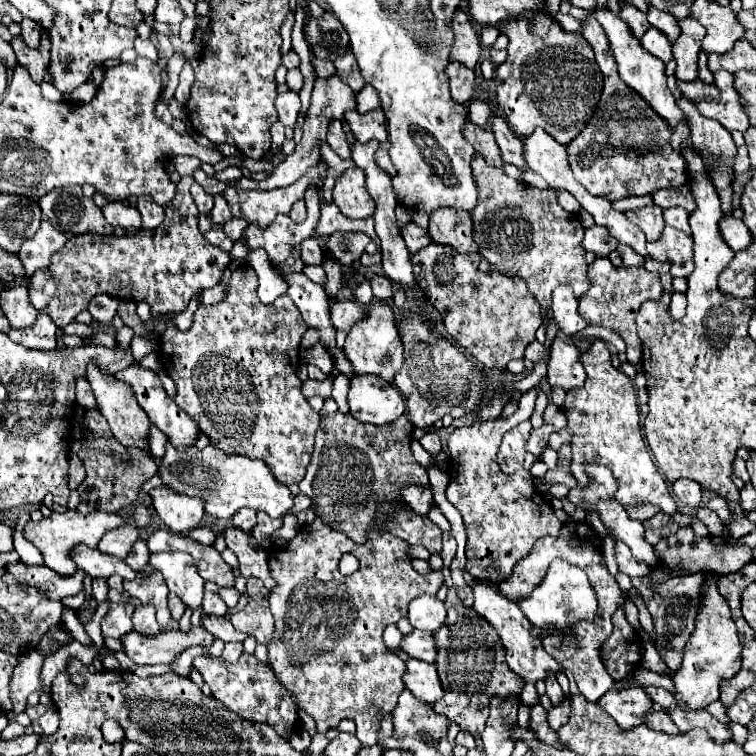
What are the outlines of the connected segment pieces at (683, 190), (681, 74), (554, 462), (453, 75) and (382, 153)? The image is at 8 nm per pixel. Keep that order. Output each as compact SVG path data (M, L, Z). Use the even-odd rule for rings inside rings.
M677 187L677 189L659 189L653 193L655 205L669 209L669 207L683 207L687 211L695 209L695 199L689 187Z
M695 19L679 21L681 35L673 43L673 59L677 61L675 77L679 81L697 79L697 53L701 51L701 39L705 37L705 27Z
M545 447L545 453L541 453L541 461L547 465L547 469L555 471L561 467L561 461L559 461L559 453L553 449L553 447Z
M449 63L445 67L445 73L449 77L449 89L451 89L451 97L457 103L467 103L473 95L475 89L475 73L473 69L461 65L461 63Z
M379 149L379 151L375 153L375 161L377 161L377 165L379 165L383 171L387 171L387 173L393 177L395 169L393 169L393 163L391 163L391 159L389 159L389 153L387 153L385 149Z

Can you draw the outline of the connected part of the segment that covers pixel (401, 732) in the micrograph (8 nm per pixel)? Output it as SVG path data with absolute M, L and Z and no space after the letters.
M409 689L399 695L395 711L395 737L419 737L419 731L427 731L431 739L437 741L447 735L447 719L433 713L425 701L417 701Z

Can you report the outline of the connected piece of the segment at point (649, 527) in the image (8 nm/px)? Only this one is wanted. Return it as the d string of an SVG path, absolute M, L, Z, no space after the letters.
M677 511L673 515L657 513L655 517L643 521L645 539L655 545L657 541L661 541L661 537L669 537L669 533L675 533L681 527L691 527L691 523L693 523L693 517L687 513L681 513L681 511Z

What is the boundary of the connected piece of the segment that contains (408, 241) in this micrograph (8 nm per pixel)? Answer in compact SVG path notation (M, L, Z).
M409 221L407 225L403 225L401 237L403 237L409 253L419 251L419 249L423 249L425 245L429 245L429 243L433 241L433 239L429 237L429 233L427 233L423 227L419 227L417 223L413 223L413 221Z

